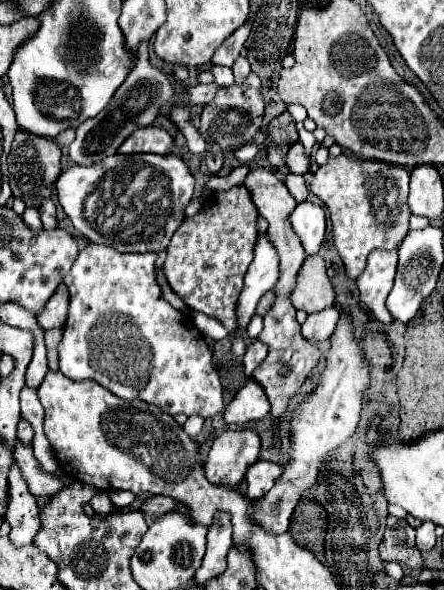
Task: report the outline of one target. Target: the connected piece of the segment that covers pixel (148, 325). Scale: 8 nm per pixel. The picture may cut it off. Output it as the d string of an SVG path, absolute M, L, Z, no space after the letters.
M88 244L76 258L74 266L70 268L70 272L64 278L64 284L68 286L70 292L70 312L68 312L68 320L64 326L64 336L62 342L58 344L58 354L60 354L60 372L64 376L68 376L70 380L96 380L98 384L102 384L104 388L108 388L112 394L126 398L126 400L144 400L148 404L154 404L156 408L160 408L162 412L176 416L176 414L186 414L186 416L200 416L202 420L206 418L214 418L224 410L224 396L222 396L222 384L220 384L220 376L214 368L212 362L212 352L208 348L208 344L204 342L204 336L198 332L198 328L194 328L192 318L188 314L182 314L180 310L172 308L166 300L162 300L162 290L156 282L156 272L154 272L154 262L156 262L156 254L148 252L148 254L120 254L110 246L100 246L100 244Z

